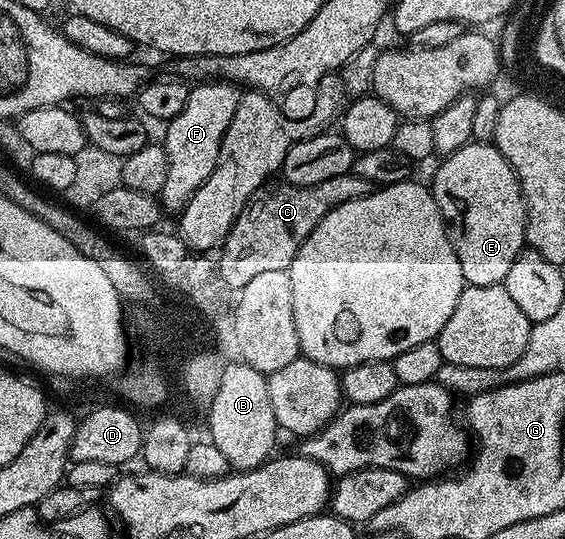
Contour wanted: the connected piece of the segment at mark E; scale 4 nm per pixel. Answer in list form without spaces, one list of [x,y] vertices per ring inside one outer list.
[[[467,142],[452,154],[443,159],[444,162],[436,170],[430,181],[430,189],[438,208],[444,217],[444,225],[448,228],[448,239],[452,242],[454,252],[458,256],[458,264],[462,264],[462,276],[469,286],[499,286],[506,280],[506,272],[514,264],[521,250],[525,249],[524,193],[520,191],[520,181],[510,168],[506,156],[502,156],[492,142]]]

